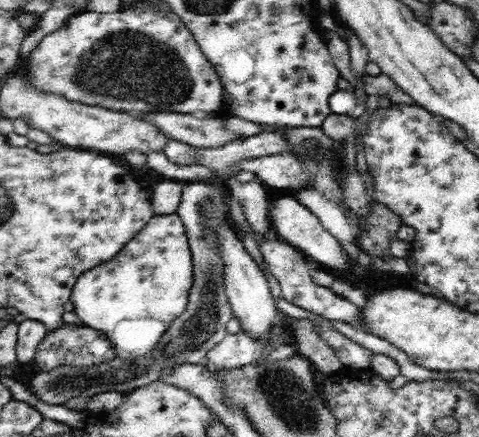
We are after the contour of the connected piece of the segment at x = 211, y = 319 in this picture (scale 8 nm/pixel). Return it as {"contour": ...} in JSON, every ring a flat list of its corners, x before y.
{"contour":[[185,182,182,201,177,212,181,214,181,218,185,222,186,231,189,234,190,248,193,250,194,285,190,290,189,302,184,313,181,313,170,324,170,327,164,332,160,341,158,341,150,351,146,351,146,353,142,353,142,355,134,355,134,357,122,357,116,354,116,357,92,363,92,365,76,366,66,364,58,365,58,367,46,371,40,370,30,377,28,384,25,386,25,388,28,389,28,394,32,394,32,396,36,398,36,402,42,402,50,406,66,405,70,399,80,397,80,395,92,397,99,393,110,392,127,394,131,390,164,379,164,377,176,367,181,367,181,365,184,364,196,365,200,362,205,362,208,353,227,336,227,323,233,315,233,309,229,304,224,289,222,258,219,256,218,242,216,242,215,239,214,228,211,227,215,222,220,221,222,217,227,215,228,203,228,196,220,194,220,188,214,185,210,187,208,184]]}

